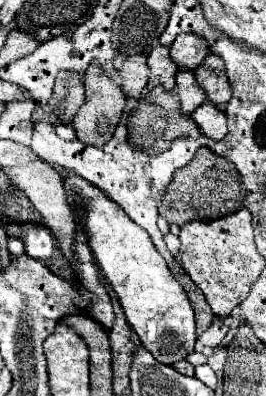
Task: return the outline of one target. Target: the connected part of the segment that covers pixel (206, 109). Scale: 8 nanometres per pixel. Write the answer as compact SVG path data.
M203 102L193 114L191 118L197 122L197 126L201 128L201 134L205 134L211 140L221 140L227 134L227 118L225 118L225 110L219 106L213 106L211 102Z

